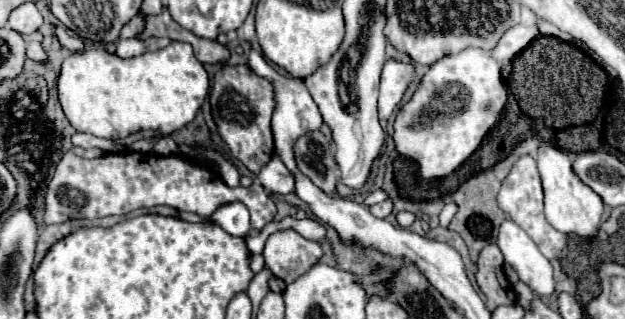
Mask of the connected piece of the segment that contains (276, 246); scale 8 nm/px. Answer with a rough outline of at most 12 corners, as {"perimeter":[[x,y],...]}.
{"perimeter":[[296,231],[268,237],[262,255],[274,277],[292,283],[322,249]]}

